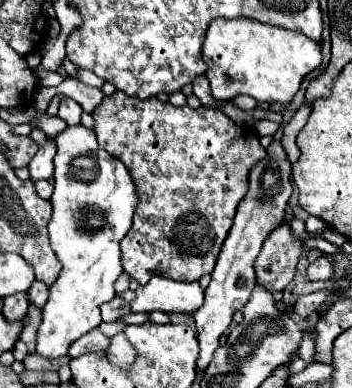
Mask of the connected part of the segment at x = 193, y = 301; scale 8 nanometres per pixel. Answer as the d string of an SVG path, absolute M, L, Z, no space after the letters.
M152 276L146 286L136 290L132 312L180 312L194 314L204 302L198 282L176 282L162 276Z

